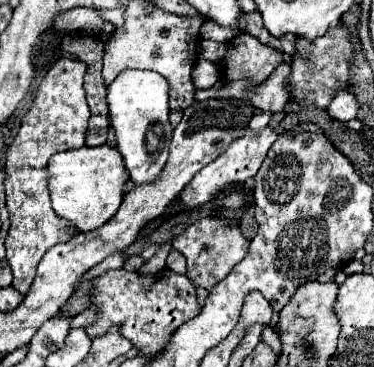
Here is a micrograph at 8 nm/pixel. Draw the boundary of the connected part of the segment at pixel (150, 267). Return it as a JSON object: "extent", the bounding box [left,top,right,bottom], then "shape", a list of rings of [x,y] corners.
{"extent":[140,241,172,273],"shape":[[[168,241],[168,243],[162,243],[158,255],[154,255],[150,261],[146,261],[146,263],[140,267],[140,273],[158,273],[160,269],[164,269],[164,265],[166,265],[166,257],[168,257],[170,249],[172,249],[170,241]]]}

